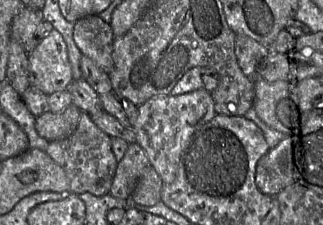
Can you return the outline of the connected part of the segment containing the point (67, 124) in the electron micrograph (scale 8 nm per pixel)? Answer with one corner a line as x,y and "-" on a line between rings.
73,103
61,112
46,112
36,117
35,129
48,140
56,141
70,137
77,129
81,110

